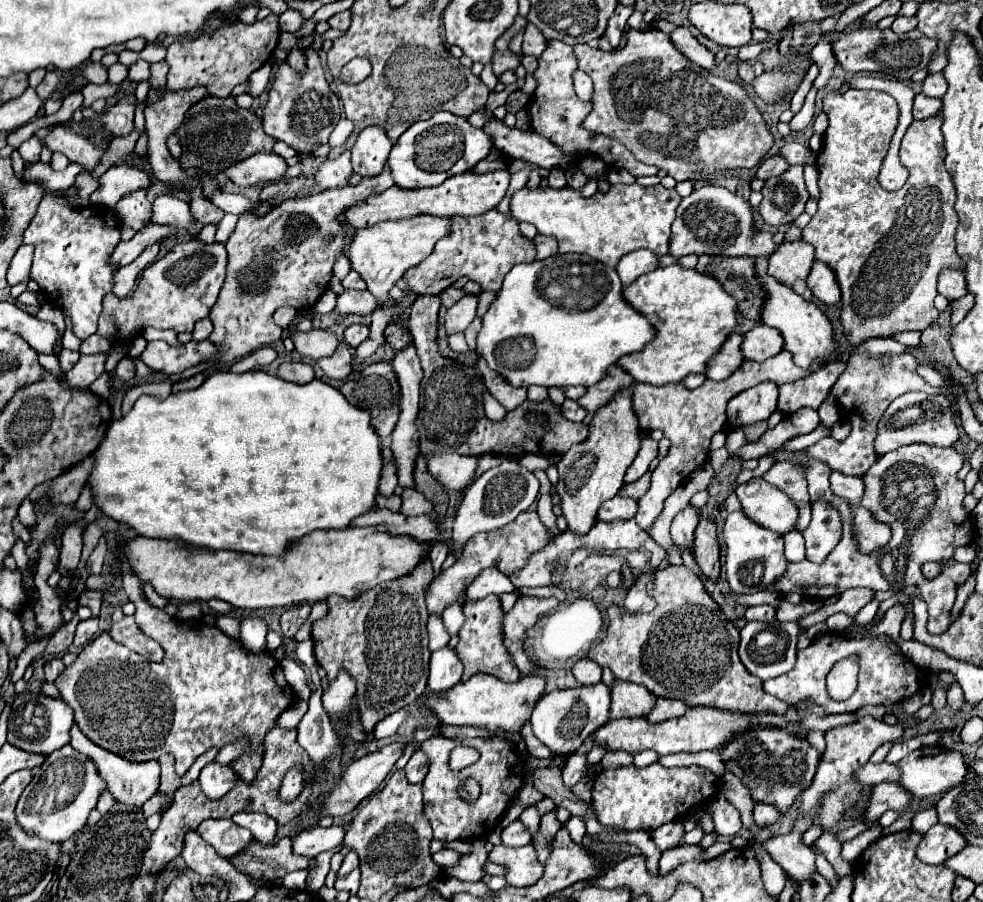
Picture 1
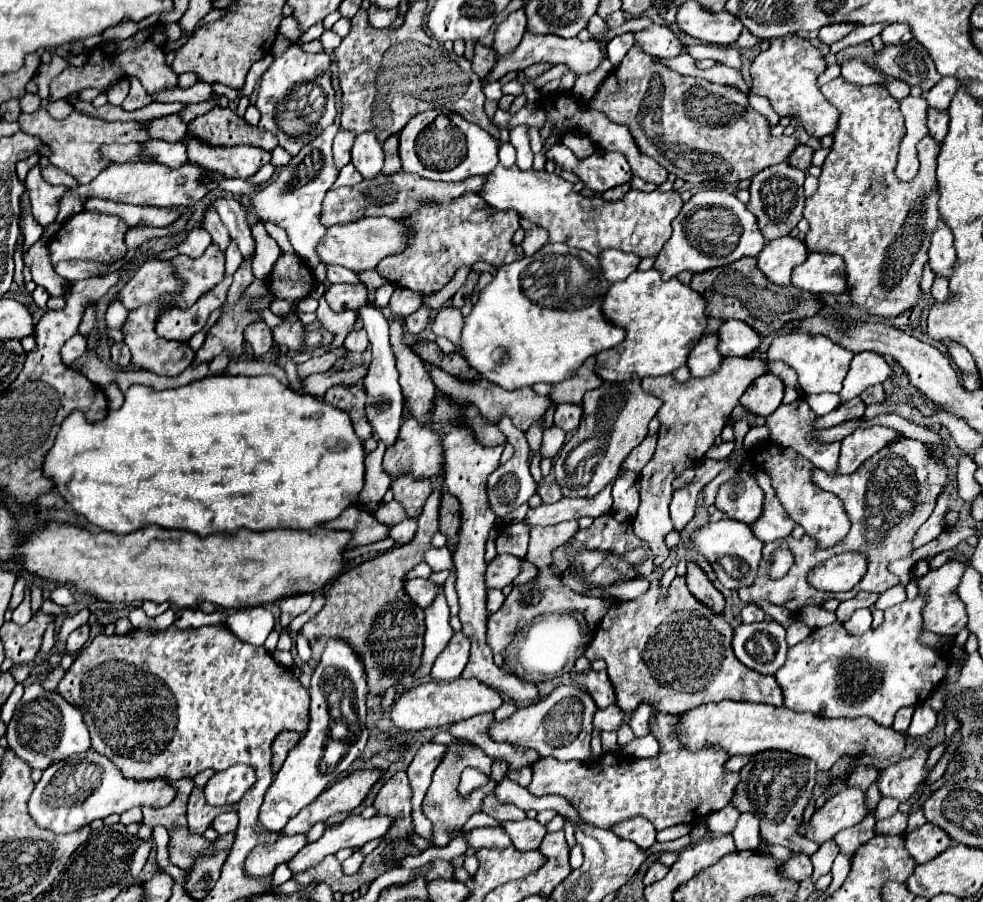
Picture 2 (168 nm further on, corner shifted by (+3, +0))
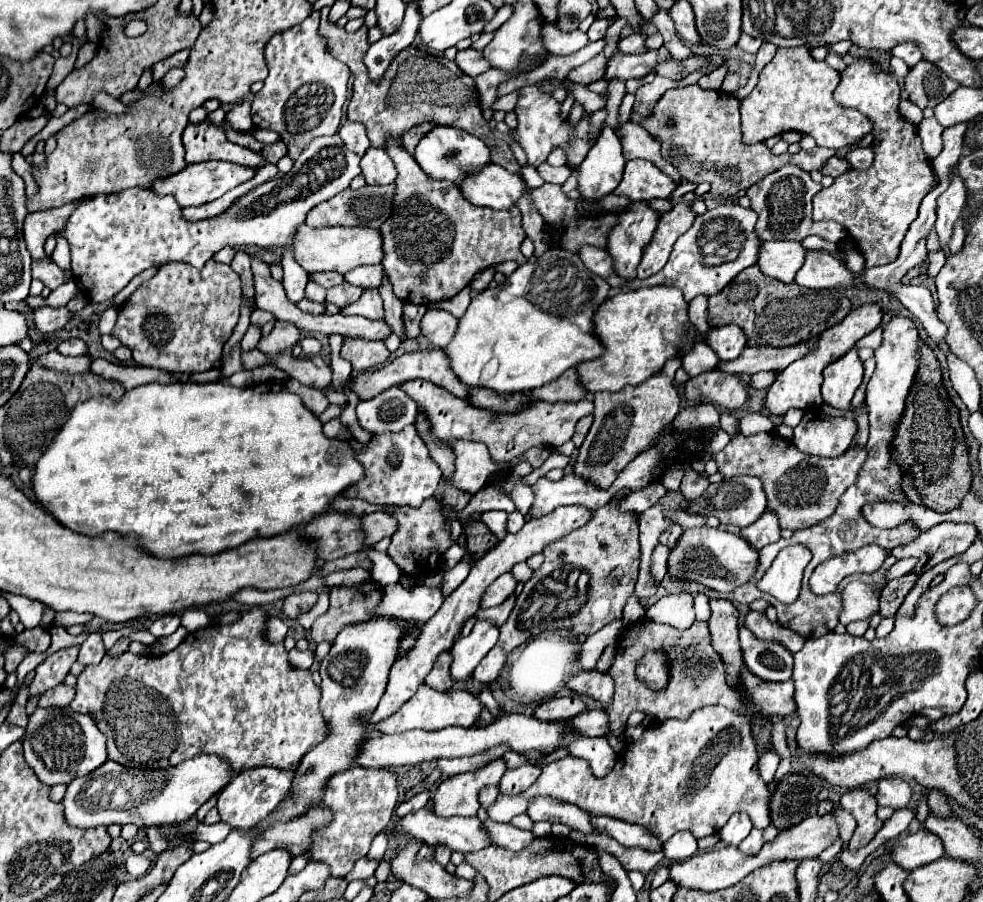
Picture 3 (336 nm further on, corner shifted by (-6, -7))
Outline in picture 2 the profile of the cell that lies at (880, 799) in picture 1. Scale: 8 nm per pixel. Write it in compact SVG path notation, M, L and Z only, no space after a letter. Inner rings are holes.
M847 787L827 799L827 803L819 807L807 823L801 821L799 835L821 845L833 839L839 831L859 823L865 815L865 793L857 787Z

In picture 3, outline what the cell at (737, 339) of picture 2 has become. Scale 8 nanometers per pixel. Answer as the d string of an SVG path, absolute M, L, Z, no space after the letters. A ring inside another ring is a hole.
M734 324L732 326L712 328L708 332L708 336L706 336L706 342L716 350L718 358L722 362L738 358L748 346L744 330L740 330L740 326L734 326Z

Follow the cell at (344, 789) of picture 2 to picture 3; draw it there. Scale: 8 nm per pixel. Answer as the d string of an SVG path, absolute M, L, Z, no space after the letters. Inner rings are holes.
M314 808L308 814L294 818L292 822L276 824L274 828L268 828L260 840L252 848L252 858L258 858L264 852L286 848L294 856L304 854L312 846L314 832L324 830L334 818L334 812L330 808Z

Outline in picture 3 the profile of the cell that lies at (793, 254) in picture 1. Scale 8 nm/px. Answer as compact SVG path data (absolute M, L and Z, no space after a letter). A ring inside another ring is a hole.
M772 240L764 242L758 256L758 266L770 278L780 282L794 282L796 272L802 268L806 260L806 250L800 242L786 242L786 240Z

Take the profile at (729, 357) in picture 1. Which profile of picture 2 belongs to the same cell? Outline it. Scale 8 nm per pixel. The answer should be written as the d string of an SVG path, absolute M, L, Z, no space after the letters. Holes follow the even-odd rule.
M703 335L687 357L687 367L693 377L707 377L719 369L721 353L717 351L717 335Z

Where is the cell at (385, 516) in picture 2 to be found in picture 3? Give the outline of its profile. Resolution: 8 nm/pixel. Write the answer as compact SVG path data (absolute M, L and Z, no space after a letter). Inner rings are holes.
M374 512L364 514L364 530L368 530L368 546L376 544L384 536L392 536L398 530L398 522L392 514L386 512Z

